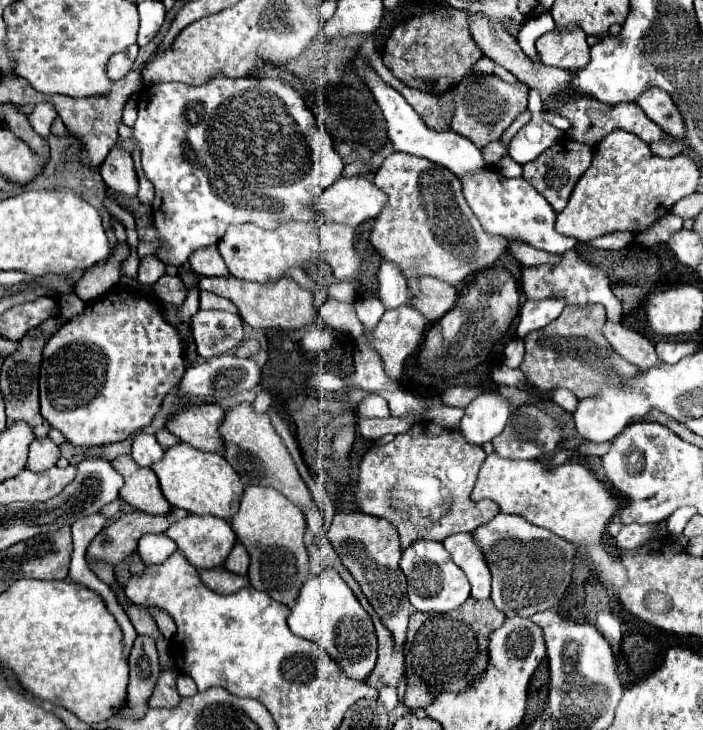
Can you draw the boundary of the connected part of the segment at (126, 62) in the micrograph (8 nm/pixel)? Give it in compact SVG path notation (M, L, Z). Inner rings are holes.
M130 45L124 51L116 53L110 61L108 61L108 75L112 81L122 79L134 65L134 59L138 55L138 45Z

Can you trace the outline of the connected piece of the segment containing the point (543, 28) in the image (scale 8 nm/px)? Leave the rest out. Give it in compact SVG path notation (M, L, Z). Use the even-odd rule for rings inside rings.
M548 13L526 19L524 27L520 29L518 43L520 43L522 51L524 51L534 63L540 63L540 59L538 59L538 51L536 51L536 47L534 47L534 41L536 41L540 35L548 33L548 31L554 31L554 21L552 21L552 17L550 17Z

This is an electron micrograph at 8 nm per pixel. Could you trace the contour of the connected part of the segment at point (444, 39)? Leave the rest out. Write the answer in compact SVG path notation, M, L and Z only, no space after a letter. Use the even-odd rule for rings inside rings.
M440 9L400 23L392 31L382 59L392 75L406 87L442 95L446 89L452 89L466 75L466 69L470 69L482 55L482 49L474 43L468 31L466 13L458 9Z

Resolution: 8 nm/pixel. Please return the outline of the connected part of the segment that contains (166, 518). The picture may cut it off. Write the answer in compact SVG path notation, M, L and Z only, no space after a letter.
M172 507L166 515L148 515L144 511L132 511L118 517L110 527L102 529L88 547L88 559L102 559L110 565L118 565L126 555L136 551L138 539L146 533L164 533L170 523L188 517L186 509Z

